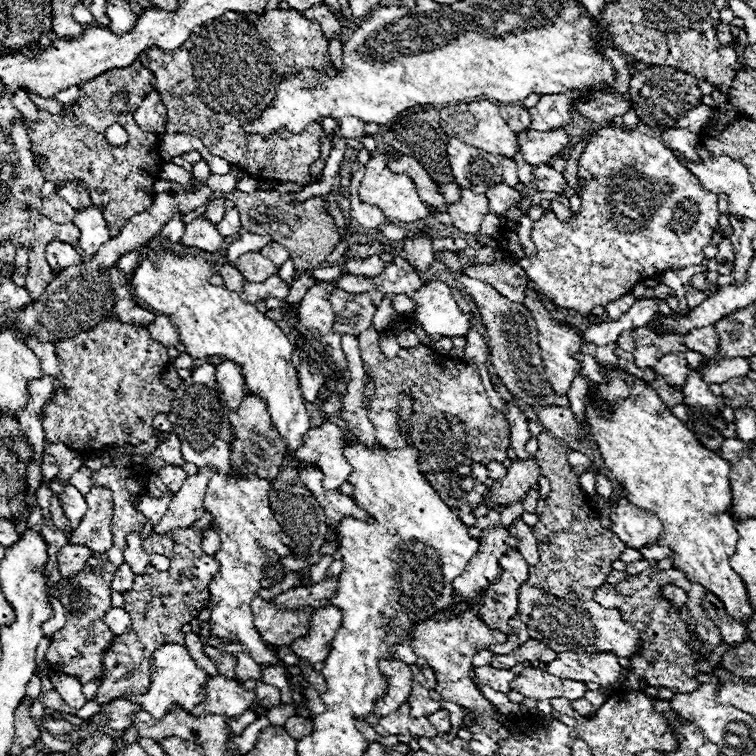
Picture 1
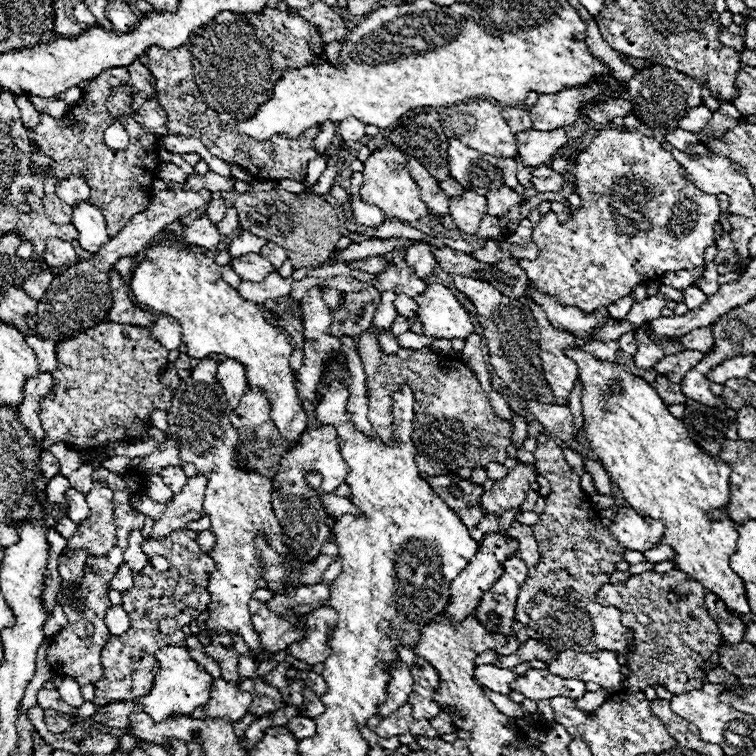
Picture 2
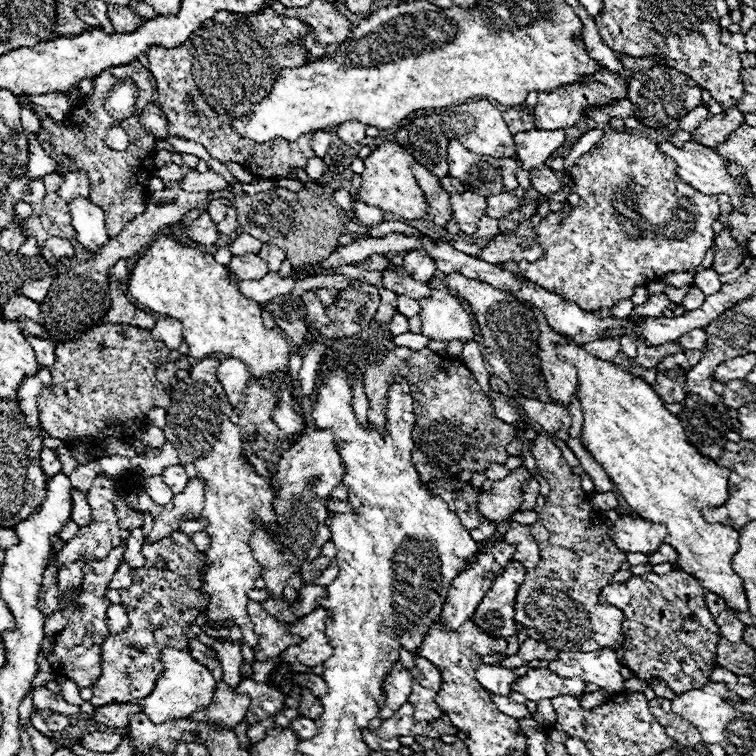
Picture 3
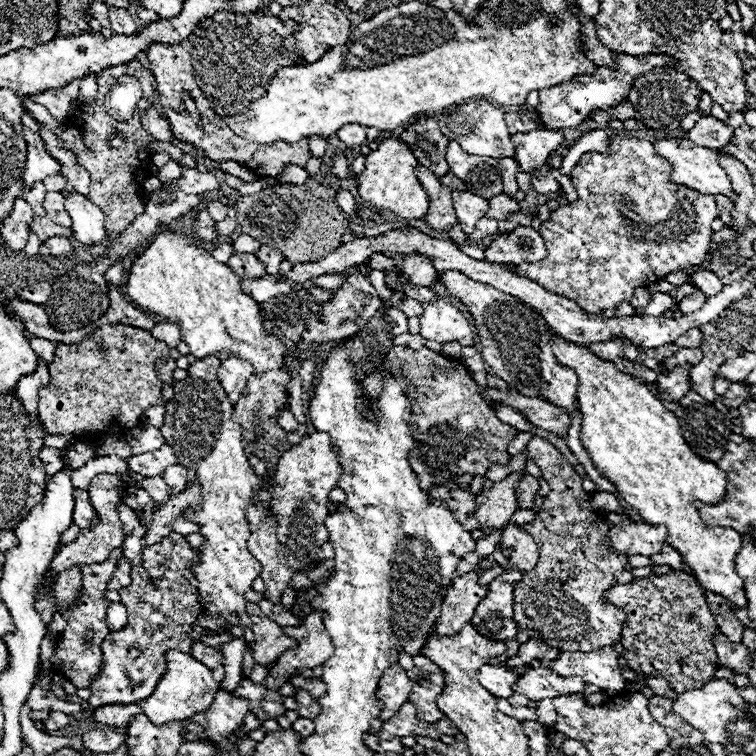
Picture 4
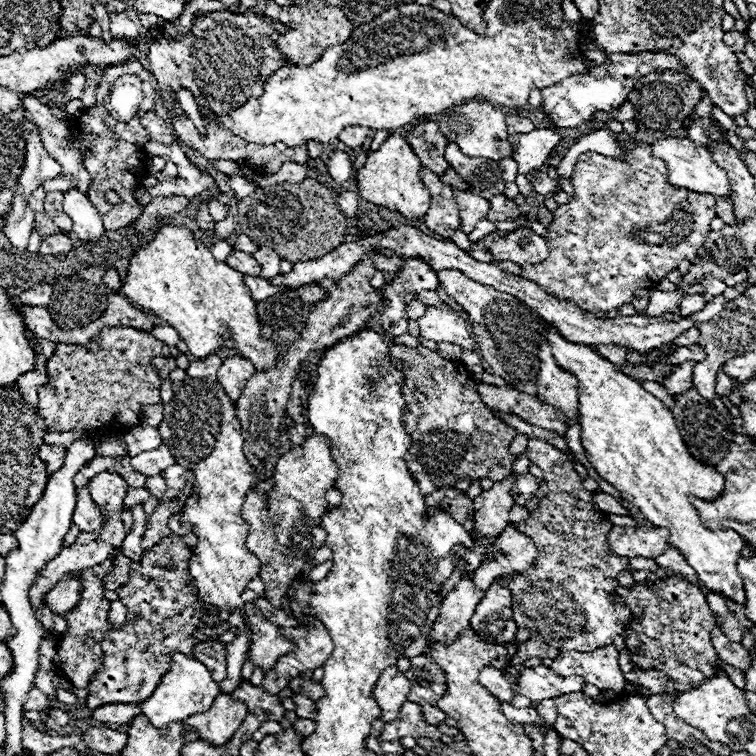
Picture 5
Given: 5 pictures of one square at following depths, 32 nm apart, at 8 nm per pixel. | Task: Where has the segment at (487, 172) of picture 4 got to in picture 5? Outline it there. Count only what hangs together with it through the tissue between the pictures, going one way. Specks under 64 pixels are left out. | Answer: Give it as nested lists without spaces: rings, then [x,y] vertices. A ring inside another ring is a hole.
[[[450,142],[446,146],[446,160],[450,168],[456,170],[456,174],[468,182],[470,190],[474,194],[480,194],[482,198],[490,198],[504,192],[504,180],[498,172],[498,162],[488,158],[476,158],[466,156],[458,148],[456,142]]]

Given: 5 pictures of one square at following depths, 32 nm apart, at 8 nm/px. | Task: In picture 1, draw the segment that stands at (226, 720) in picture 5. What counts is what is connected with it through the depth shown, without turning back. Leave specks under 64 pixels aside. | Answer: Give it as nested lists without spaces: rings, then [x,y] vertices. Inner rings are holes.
[[[222,674],[210,676],[204,684],[206,700],[200,702],[192,712],[200,714],[222,714],[222,716],[240,716],[254,702],[254,692],[246,690],[242,682],[224,678]]]

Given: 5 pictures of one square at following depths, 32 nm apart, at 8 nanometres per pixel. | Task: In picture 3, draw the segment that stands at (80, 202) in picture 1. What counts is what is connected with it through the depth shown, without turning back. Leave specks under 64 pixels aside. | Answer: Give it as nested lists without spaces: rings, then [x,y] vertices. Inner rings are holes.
[[[70,172],[66,174],[60,190],[58,190],[60,198],[64,198],[66,202],[72,202],[78,196],[88,198],[90,196],[90,188],[88,188],[88,176],[84,172]]]

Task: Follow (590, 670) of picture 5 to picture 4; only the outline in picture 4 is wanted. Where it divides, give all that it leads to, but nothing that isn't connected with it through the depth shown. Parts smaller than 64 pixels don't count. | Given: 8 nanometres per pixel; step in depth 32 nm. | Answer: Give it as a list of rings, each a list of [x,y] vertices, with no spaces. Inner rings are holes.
[[[612,646],[594,652],[560,652],[558,658],[550,662],[550,670],[562,678],[582,676],[586,684],[620,693],[624,690],[624,678],[618,659],[619,655]]]

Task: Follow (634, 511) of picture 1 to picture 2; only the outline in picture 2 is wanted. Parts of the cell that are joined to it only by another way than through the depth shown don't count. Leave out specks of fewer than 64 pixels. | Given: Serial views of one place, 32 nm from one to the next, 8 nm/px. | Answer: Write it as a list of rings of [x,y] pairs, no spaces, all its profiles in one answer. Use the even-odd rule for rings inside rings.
[[[632,506],[616,508],[616,516],[612,518],[612,522],[614,524],[610,524],[608,530],[626,550],[642,552],[654,548],[664,536],[662,522],[638,514]]]

